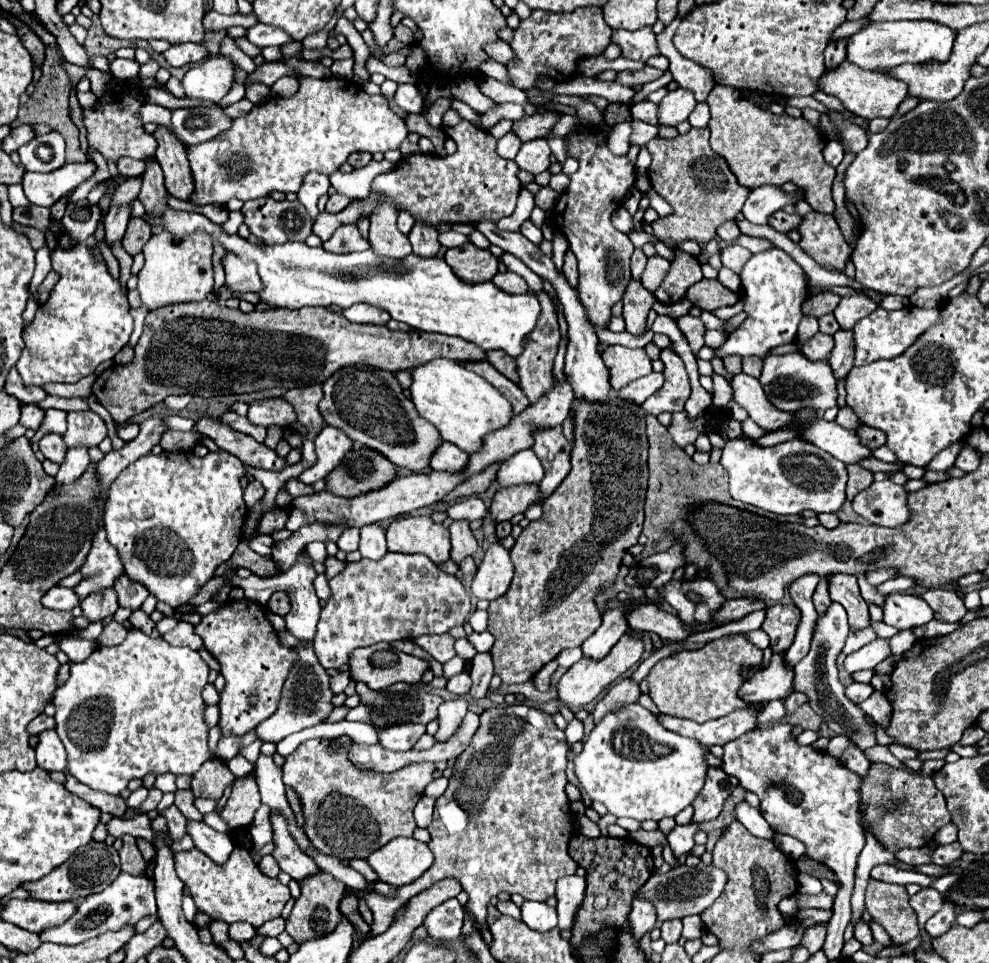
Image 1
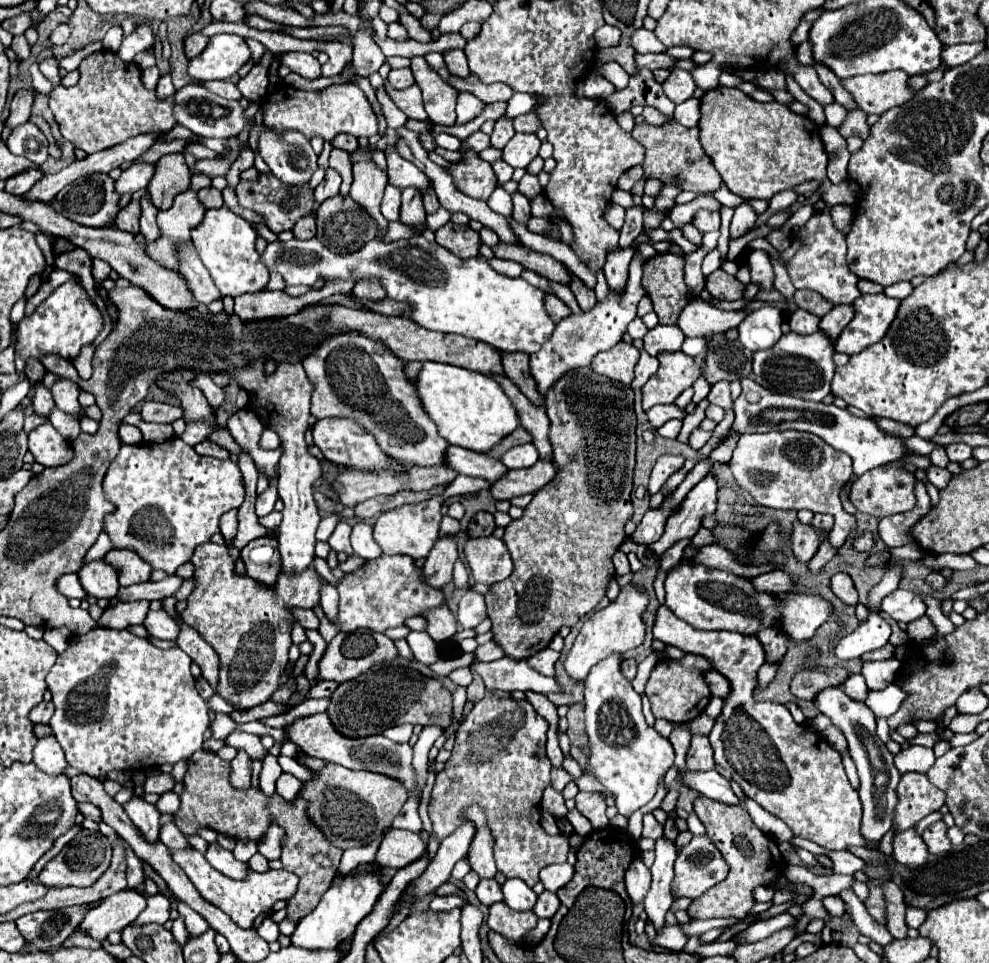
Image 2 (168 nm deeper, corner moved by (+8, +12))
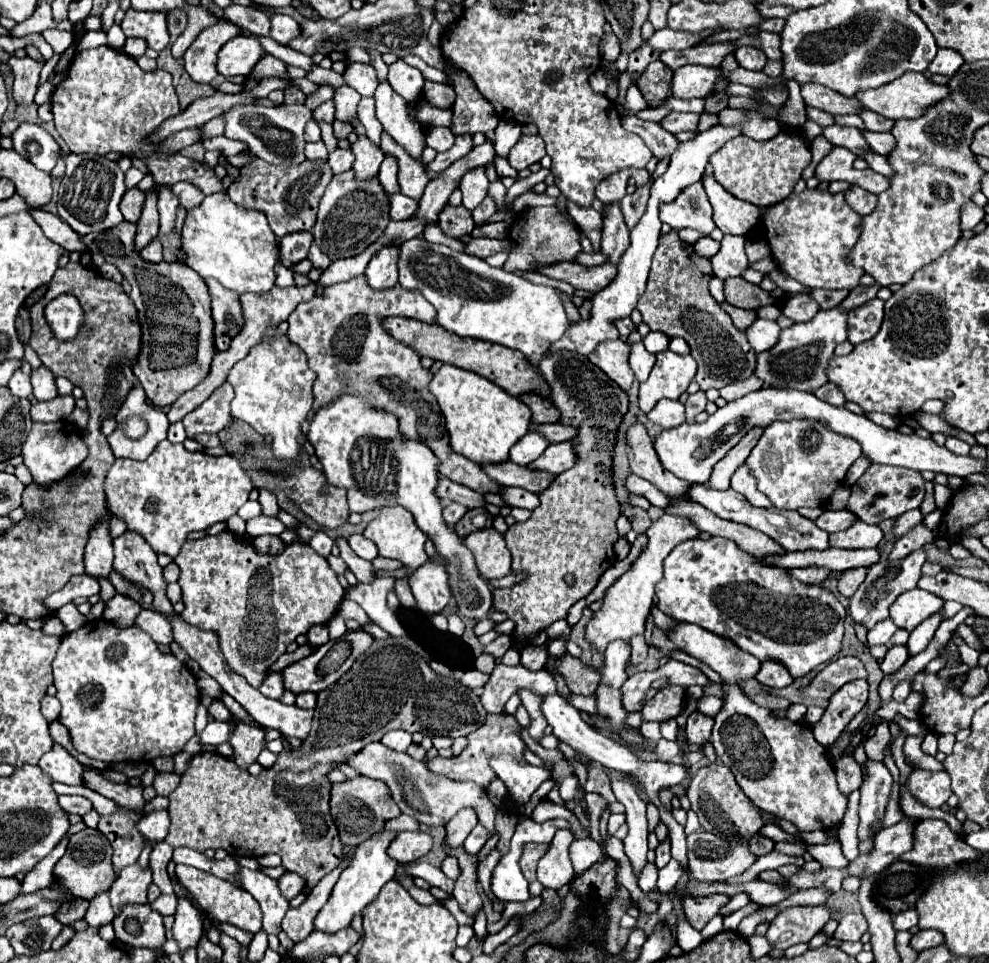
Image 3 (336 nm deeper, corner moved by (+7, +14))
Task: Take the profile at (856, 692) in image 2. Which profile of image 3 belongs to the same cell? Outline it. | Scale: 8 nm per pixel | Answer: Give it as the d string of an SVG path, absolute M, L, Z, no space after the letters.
M854 680L844 684L830 698L830 704L824 710L822 720L812 726L814 740L818 740L818 744L822 744L824 748L832 746L838 740L840 732L846 728L846 724L864 708L866 700L868 680Z

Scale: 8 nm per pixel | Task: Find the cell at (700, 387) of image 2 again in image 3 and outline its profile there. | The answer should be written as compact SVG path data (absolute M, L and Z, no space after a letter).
M702 390L696 392L696 394L690 394L688 400L686 400L686 420L688 420L688 422L694 422L694 416L700 414L700 412L704 412L706 402L708 402L708 400L706 400L706 396L704 396Z

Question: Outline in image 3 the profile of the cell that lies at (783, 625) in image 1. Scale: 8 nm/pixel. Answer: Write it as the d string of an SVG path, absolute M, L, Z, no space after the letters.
M764 662L756 674L756 680L770 688L786 688L792 684L788 670L784 670L778 662Z

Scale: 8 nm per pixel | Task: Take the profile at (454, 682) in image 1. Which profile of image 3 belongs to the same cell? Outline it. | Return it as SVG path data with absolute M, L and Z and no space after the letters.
M468 670L468 672L458 672L456 678L460 680L460 684L464 684L464 686L468 686L472 690L480 690L480 688L484 688L484 684L488 682L490 676L480 672L480 670Z

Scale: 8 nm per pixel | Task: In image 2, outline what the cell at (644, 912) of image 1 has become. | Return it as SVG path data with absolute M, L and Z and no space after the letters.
M637 854L631 862L631 868L625 872L625 890L633 904L641 904L647 896L647 888L651 888L651 872L641 862L641 856Z

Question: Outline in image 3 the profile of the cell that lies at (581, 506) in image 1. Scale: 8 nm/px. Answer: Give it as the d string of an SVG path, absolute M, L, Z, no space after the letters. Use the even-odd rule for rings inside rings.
M560 350L554 354L546 354L538 362L538 370L550 386L552 404L562 412L560 422L572 424L578 428L578 436L574 438L578 462L574 468L556 476L556 480L548 486L548 490L544 490L544 494L540 494L540 506L532 512L530 520L516 522L504 534L506 546L512 554L512 572L528 572L528 578L512 588L494 590L494 606L496 606L496 610L506 612L508 618L512 618L516 622L514 640L522 640L522 642L528 642L530 634L542 632L552 622L566 618L570 606L576 604L578 600L586 598L592 592L592 588L598 584L598 578L616 562L612 546L620 538L620 534L616 530L616 518L622 514L620 502L614 496L612 478L610 478L612 476L610 450L616 440L618 424L622 422L622 416L628 410L628 394L624 390L620 390L614 382L610 382L610 378L598 366L594 366L586 356L576 354L576 352ZM566 574L574 576L574 580L576 580L574 586L566 586L566 582L564 582Z

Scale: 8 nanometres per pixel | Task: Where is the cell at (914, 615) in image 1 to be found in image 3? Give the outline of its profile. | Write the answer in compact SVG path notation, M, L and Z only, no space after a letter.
M914 588L900 594L900 598L896 598L896 602L890 606L890 618L898 628L912 632L920 622L940 612L942 606L944 600L938 598L936 594Z

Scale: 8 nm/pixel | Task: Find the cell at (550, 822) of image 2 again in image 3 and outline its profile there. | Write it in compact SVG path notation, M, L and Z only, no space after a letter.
M562 829L556 832L550 848L538 862L536 874L538 874L538 880L542 886L558 890L574 878L572 862L568 856L568 846L573 840L574 836L570 830Z

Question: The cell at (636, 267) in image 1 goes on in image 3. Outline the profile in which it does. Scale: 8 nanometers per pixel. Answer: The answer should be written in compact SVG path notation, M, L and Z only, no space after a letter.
M650 176L650 182L648 182L646 186L638 186L634 194L624 196L624 198L620 200L620 206L622 206L622 212L624 212L624 222L626 222L626 226L628 226L630 230L636 226L636 222L642 218L642 214L644 214L644 210L646 210L650 186L652 186L652 176Z

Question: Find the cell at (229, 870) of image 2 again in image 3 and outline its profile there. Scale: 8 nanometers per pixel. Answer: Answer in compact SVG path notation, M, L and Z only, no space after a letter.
M242 868L242 872L238 874L242 888L246 888L262 906L264 912L264 930L268 934L278 934L280 922L286 914L286 910L290 908L290 902L282 896L280 888L278 888L278 880L266 876L264 872L254 872L248 868Z

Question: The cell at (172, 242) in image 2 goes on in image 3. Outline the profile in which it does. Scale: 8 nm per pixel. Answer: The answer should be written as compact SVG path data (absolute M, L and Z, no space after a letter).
M176 182L174 186L172 186L172 192L180 198L180 204L184 206L184 208L192 208L192 206L198 206L202 200L204 200L204 194L202 194L202 190L198 190L196 186L192 186L192 184L188 184L188 182Z

